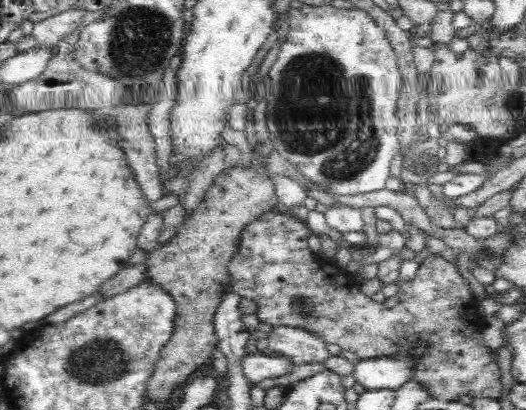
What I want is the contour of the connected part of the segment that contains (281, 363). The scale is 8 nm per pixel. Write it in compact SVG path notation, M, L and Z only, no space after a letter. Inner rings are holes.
M265 353L246 355L244 357L244 373L251 383L258 383L263 379L274 379L290 375L296 364L289 358L278 357Z

